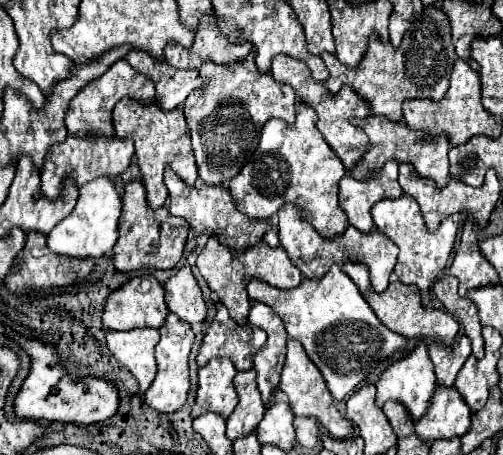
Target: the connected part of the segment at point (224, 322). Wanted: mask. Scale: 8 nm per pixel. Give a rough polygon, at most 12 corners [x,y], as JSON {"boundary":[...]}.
{"boundary":[[218,302],[198,366],[230,358],[236,370],[250,370],[266,344],[258,328],[238,326]]}

